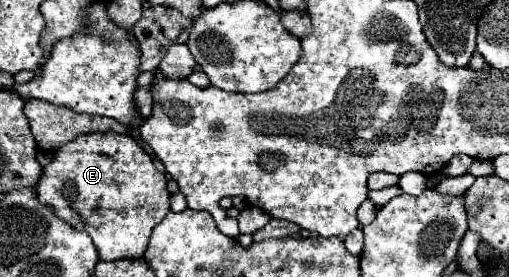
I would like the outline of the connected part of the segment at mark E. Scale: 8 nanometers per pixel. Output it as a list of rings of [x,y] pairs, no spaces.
[[[86,134],[64,144],[44,168],[42,178],[36,188],[38,200],[54,210],[54,214],[70,224],[72,228],[86,232],[100,254],[100,260],[120,260],[120,258],[142,258],[148,246],[152,228],[162,222],[170,212],[170,192],[166,190],[166,176],[156,170],[150,154],[128,134]]]

